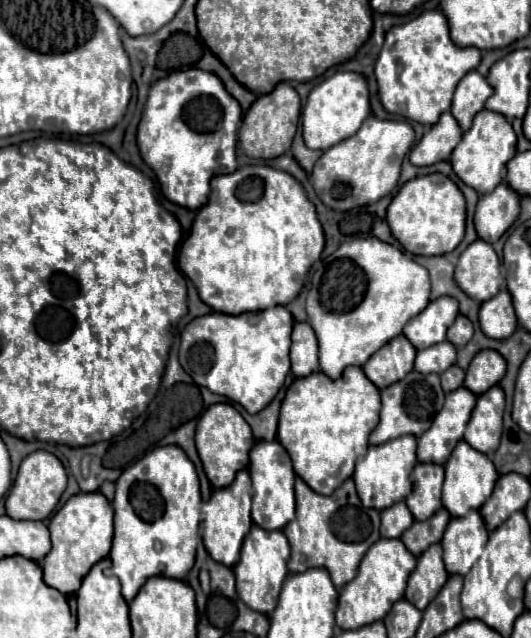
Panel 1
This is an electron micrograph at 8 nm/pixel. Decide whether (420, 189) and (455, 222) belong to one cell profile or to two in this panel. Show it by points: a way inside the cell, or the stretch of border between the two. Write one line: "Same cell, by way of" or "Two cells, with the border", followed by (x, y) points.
Same cell, by way of (425, 206)

